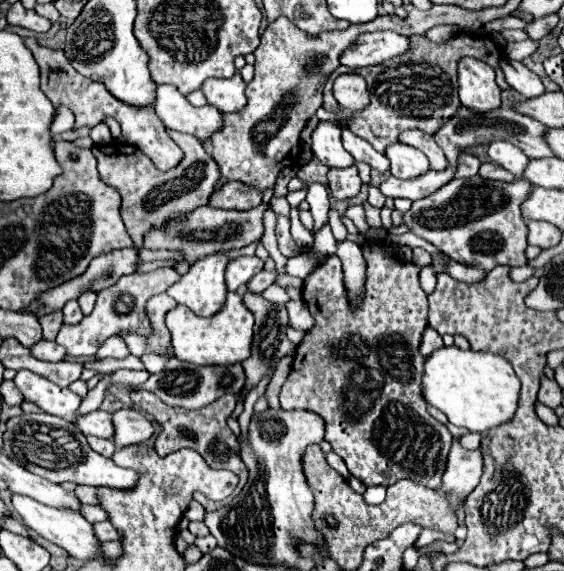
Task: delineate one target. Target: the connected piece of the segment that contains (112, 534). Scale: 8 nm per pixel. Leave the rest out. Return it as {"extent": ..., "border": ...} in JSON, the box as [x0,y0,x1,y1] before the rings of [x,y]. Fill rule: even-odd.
{"extent":[94,520,122,542],"border":[[[106,520],[106,522],[100,522],[100,524],[94,524],[94,530],[96,530],[96,536],[104,542],[104,540],[122,540],[120,532]]]}

